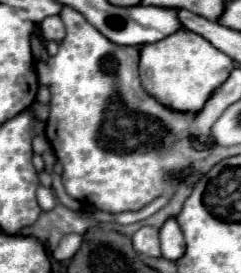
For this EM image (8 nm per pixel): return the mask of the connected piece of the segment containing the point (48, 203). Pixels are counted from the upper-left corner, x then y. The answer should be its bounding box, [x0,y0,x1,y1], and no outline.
[37,185,55,211]

